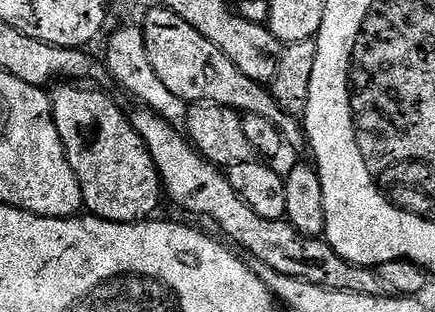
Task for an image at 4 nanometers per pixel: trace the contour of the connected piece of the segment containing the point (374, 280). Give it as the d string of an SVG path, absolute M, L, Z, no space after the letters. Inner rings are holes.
M143 111L133 119L133 129L140 142L151 156L162 192L179 209L192 213L195 217L208 217L215 225L223 228L223 233L231 241L236 241L247 253L252 253L272 274L308 281L309 284L323 286L324 289L341 293L378 294L381 277L374 268L351 265L345 259L336 257L326 244L315 249L315 261L306 240L300 237L286 220L263 221L251 208L240 201L229 187L226 176L212 164L208 164L195 152L194 148L180 133L174 133L166 120L152 111Z

